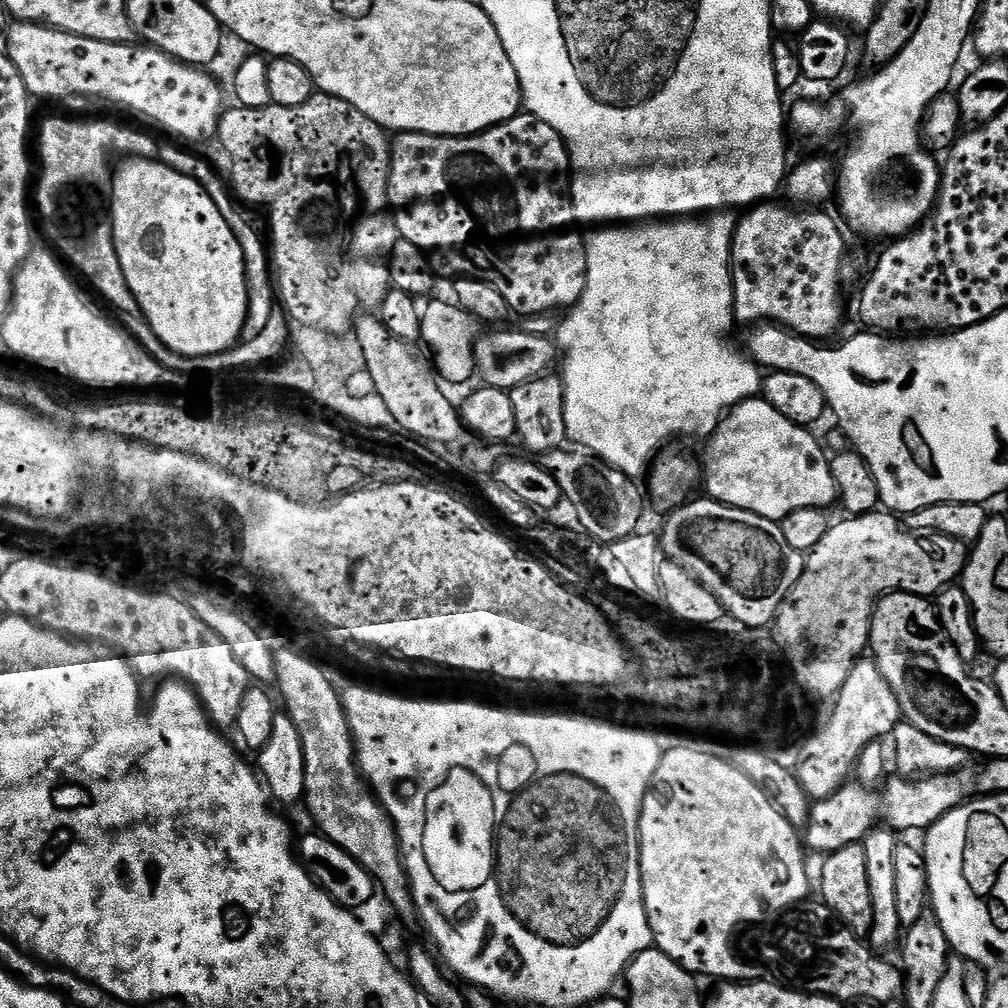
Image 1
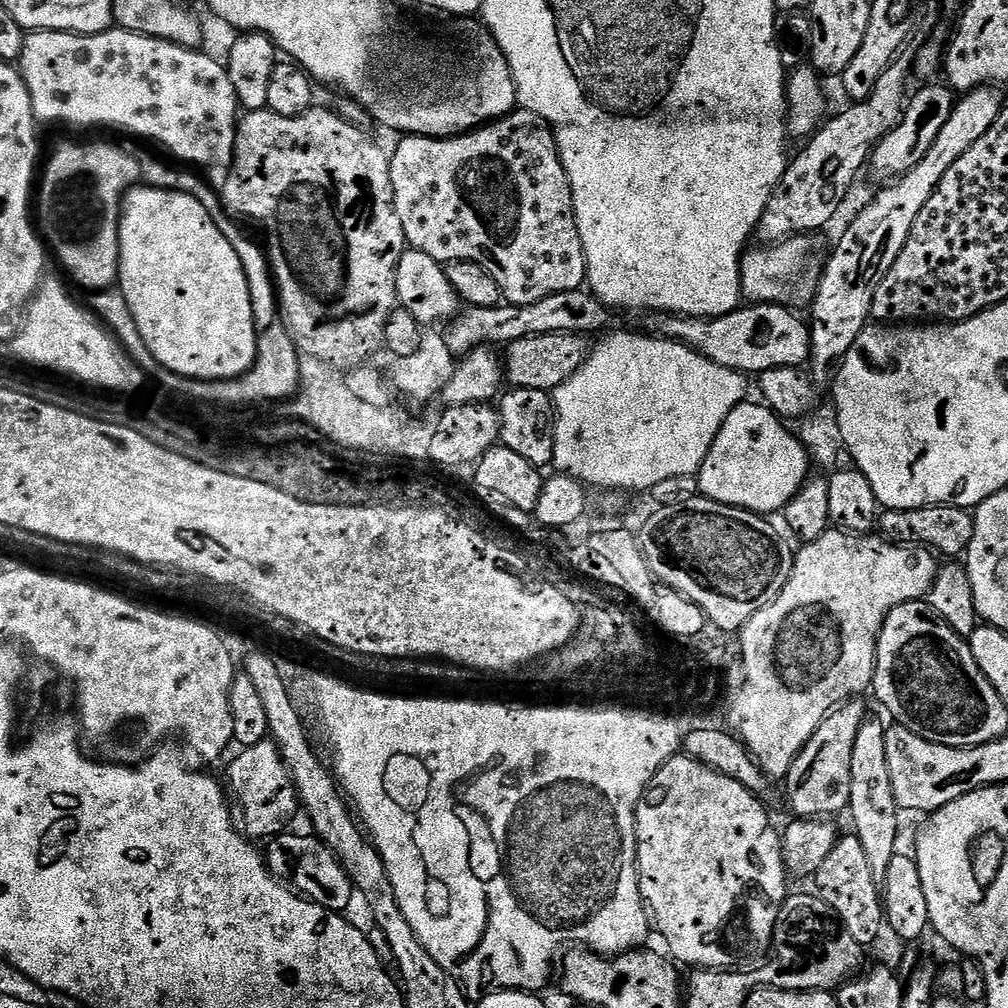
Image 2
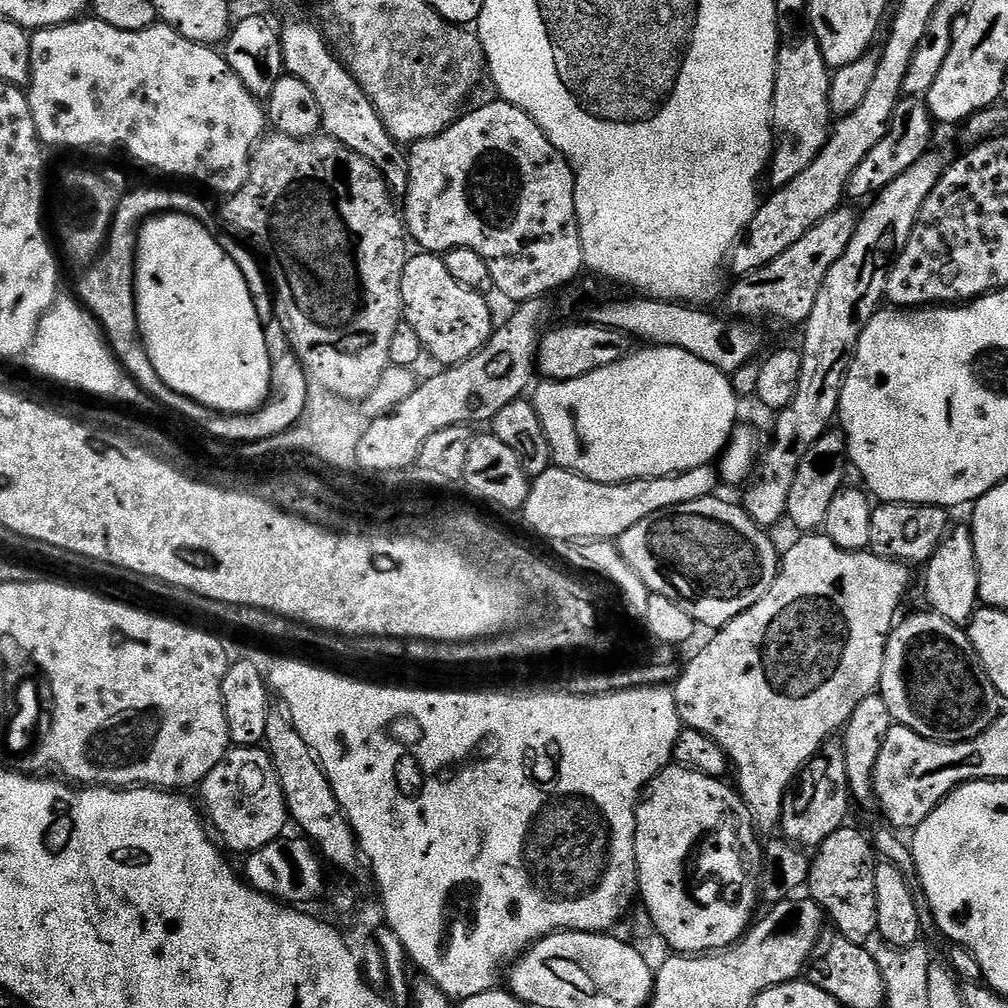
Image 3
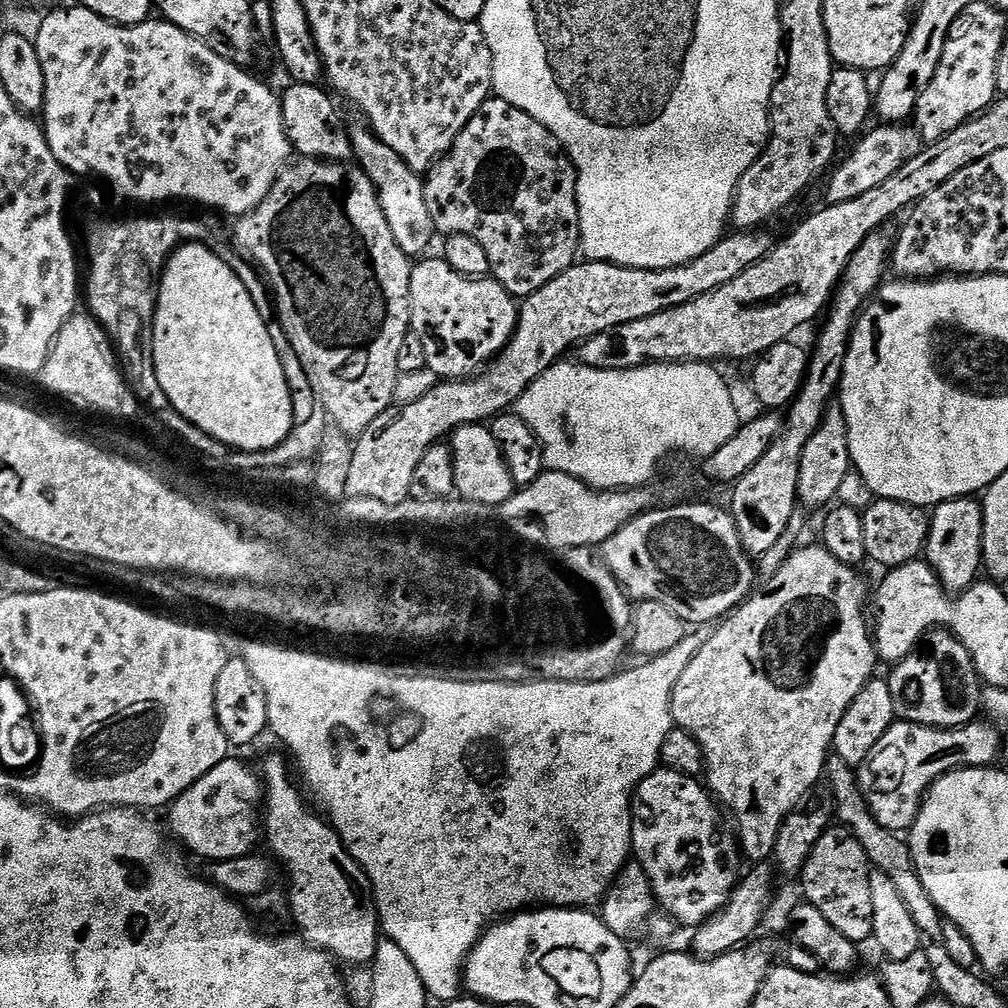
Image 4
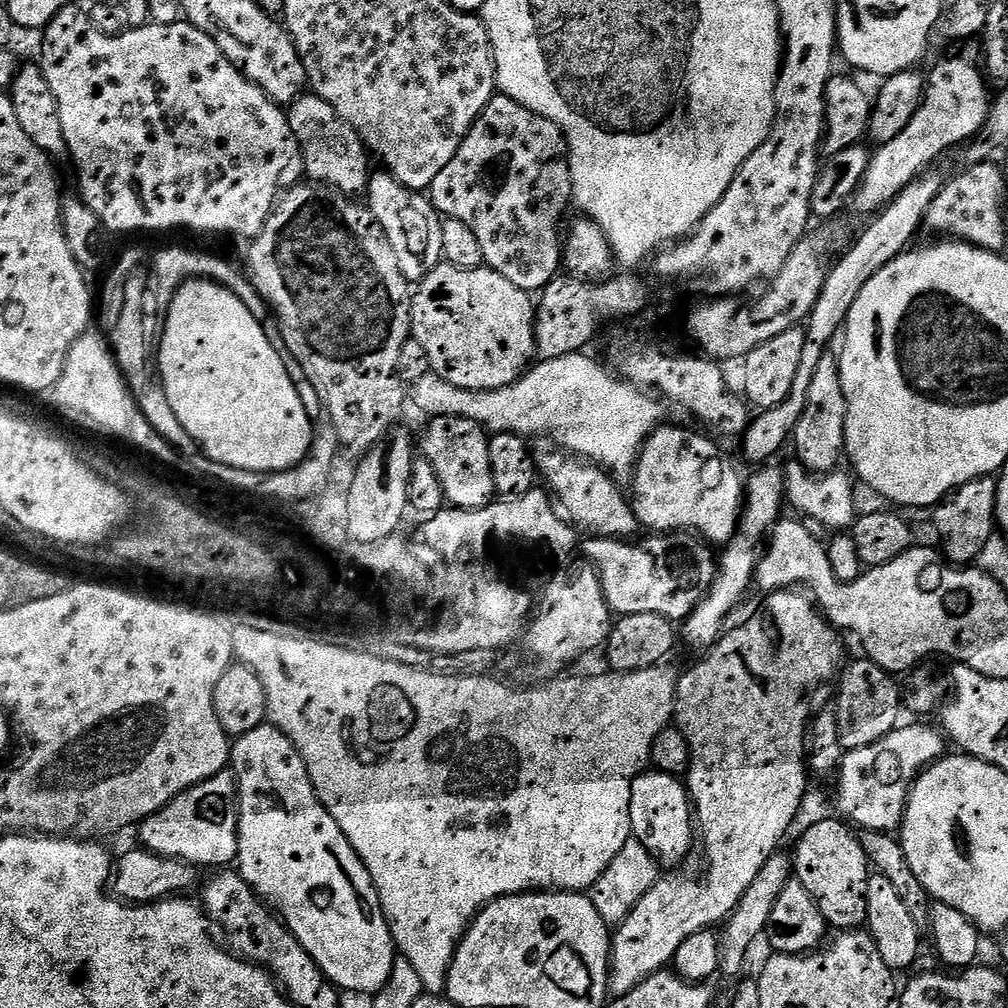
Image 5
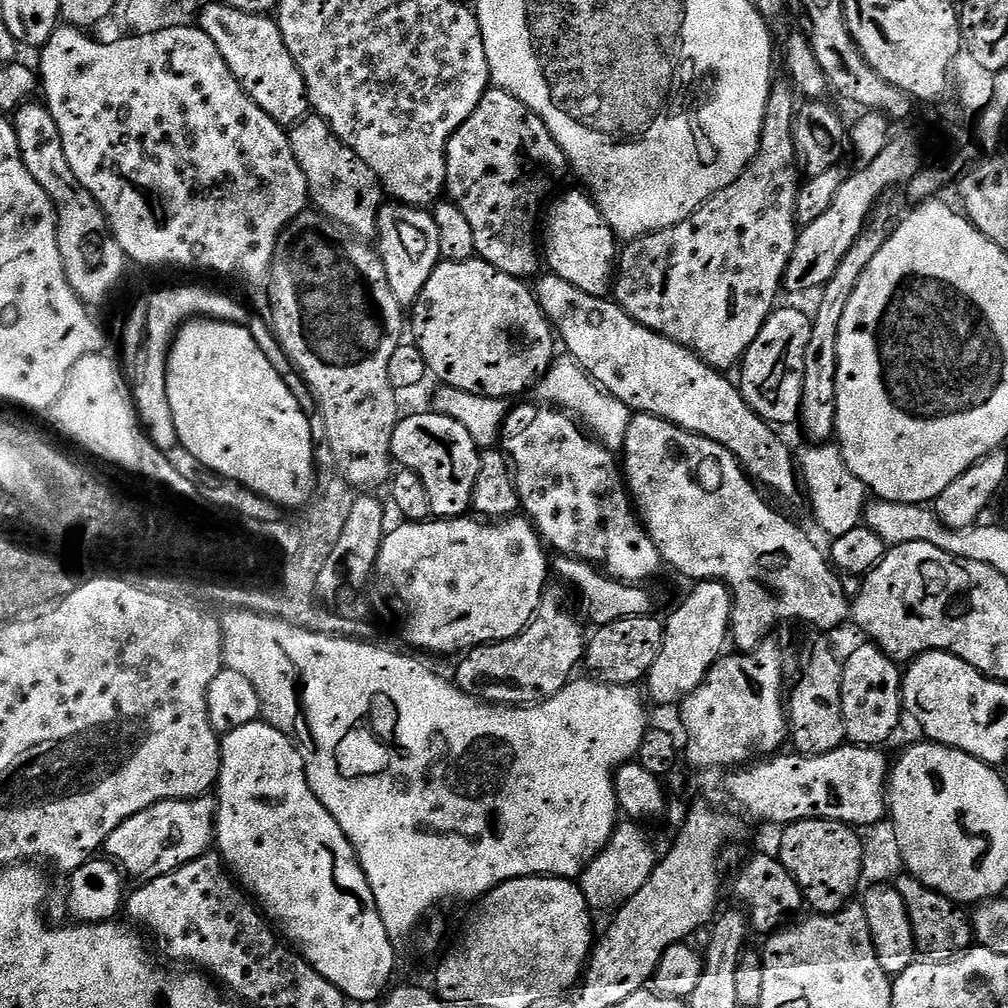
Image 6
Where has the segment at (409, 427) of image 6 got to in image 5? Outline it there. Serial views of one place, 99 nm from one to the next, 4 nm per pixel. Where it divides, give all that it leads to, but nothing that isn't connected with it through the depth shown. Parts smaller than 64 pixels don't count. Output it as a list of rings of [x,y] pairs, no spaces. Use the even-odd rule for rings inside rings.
[[[433,416],[427,421],[424,441],[418,448],[423,459],[434,466],[438,482],[442,482],[445,501],[454,508],[485,508],[497,495],[492,459],[490,458],[489,433],[480,425],[457,416]]]

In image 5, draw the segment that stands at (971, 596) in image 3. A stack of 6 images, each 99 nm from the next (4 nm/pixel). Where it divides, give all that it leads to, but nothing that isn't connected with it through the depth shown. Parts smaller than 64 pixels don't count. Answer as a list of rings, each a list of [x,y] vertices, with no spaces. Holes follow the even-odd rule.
[[[983,476],[966,486],[948,493],[935,505],[936,536],[943,555],[957,566],[968,566],[979,561],[982,546],[997,531],[996,527],[996,480],[992,476]]]

